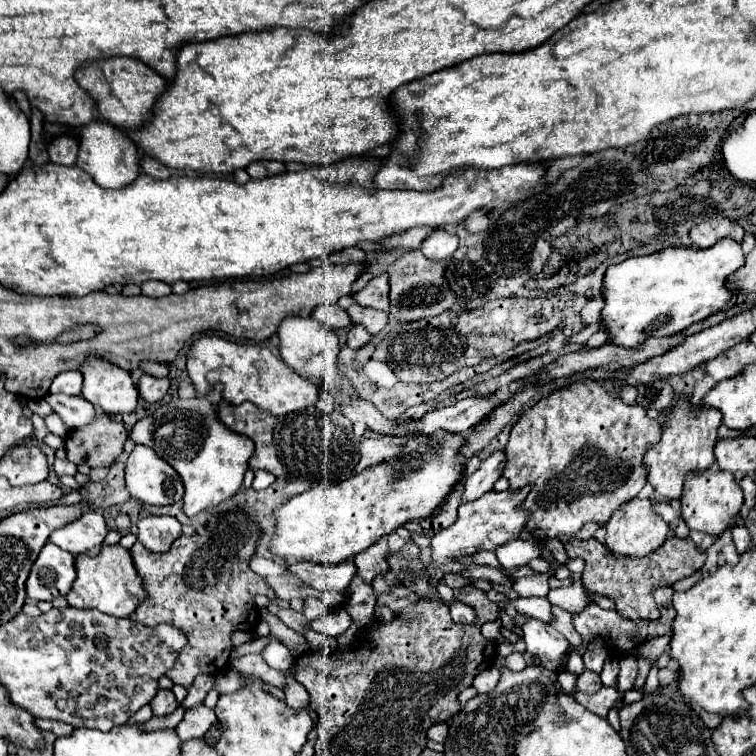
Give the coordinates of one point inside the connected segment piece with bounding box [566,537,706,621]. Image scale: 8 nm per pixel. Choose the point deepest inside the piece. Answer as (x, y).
(629, 583)

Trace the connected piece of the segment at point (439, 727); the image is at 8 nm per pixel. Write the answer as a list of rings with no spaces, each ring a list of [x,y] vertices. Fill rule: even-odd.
[[[436,723],[428,729],[428,739],[432,739],[432,741],[444,743],[446,737],[448,737],[448,725],[446,723]]]

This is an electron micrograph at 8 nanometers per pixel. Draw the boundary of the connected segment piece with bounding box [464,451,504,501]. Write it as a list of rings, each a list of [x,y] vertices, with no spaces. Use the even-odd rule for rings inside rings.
[[[496,451],[486,461],[482,461],[480,469],[466,477],[464,501],[474,501],[476,497],[482,497],[484,493],[492,491],[494,483],[502,475],[502,465],[504,465],[504,453],[502,451]]]

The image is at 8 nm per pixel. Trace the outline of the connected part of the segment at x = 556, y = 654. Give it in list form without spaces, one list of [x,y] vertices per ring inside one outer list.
[[[528,617],[522,625],[522,639],[526,643],[526,651],[538,657],[540,665],[550,671],[558,669],[568,657],[570,643],[564,635],[534,617]]]

